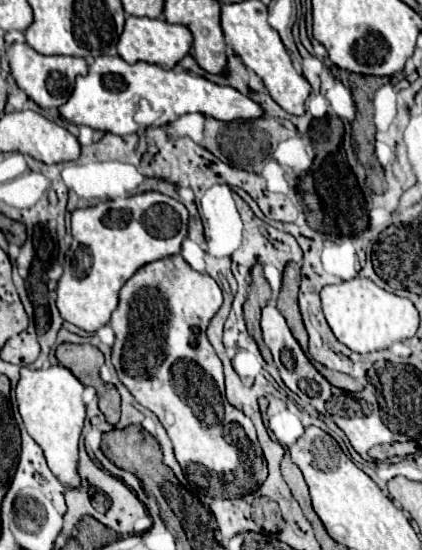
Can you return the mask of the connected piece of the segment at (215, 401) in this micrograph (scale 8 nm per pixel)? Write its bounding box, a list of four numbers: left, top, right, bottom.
[109,255,267,499]

